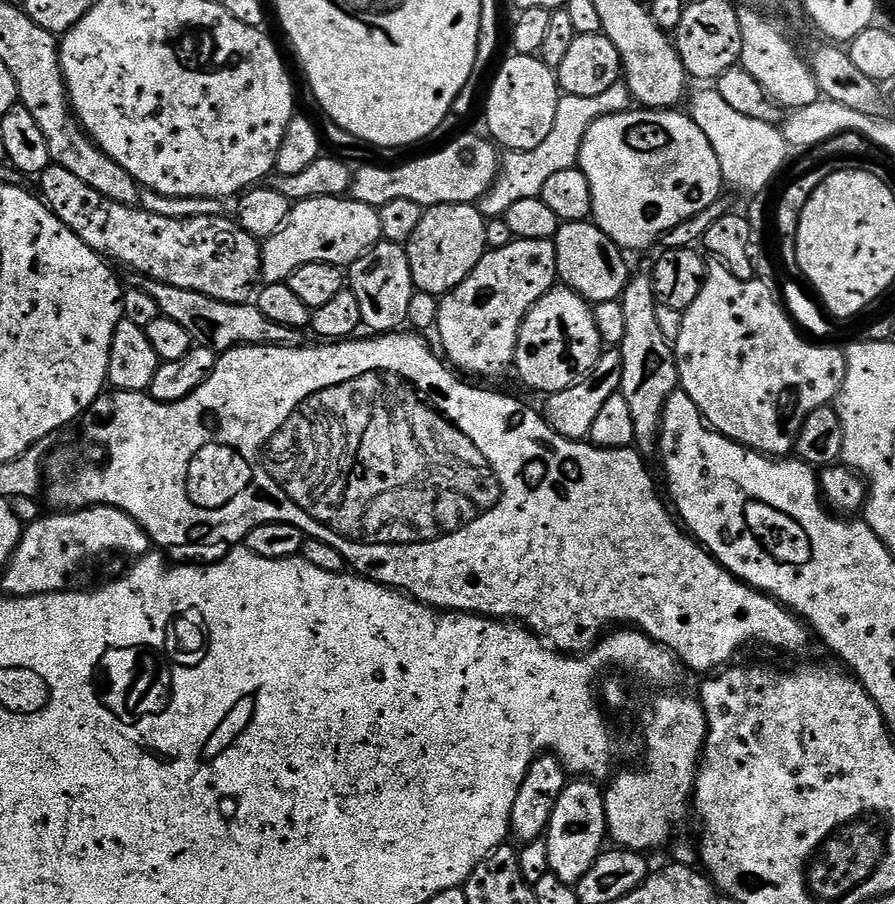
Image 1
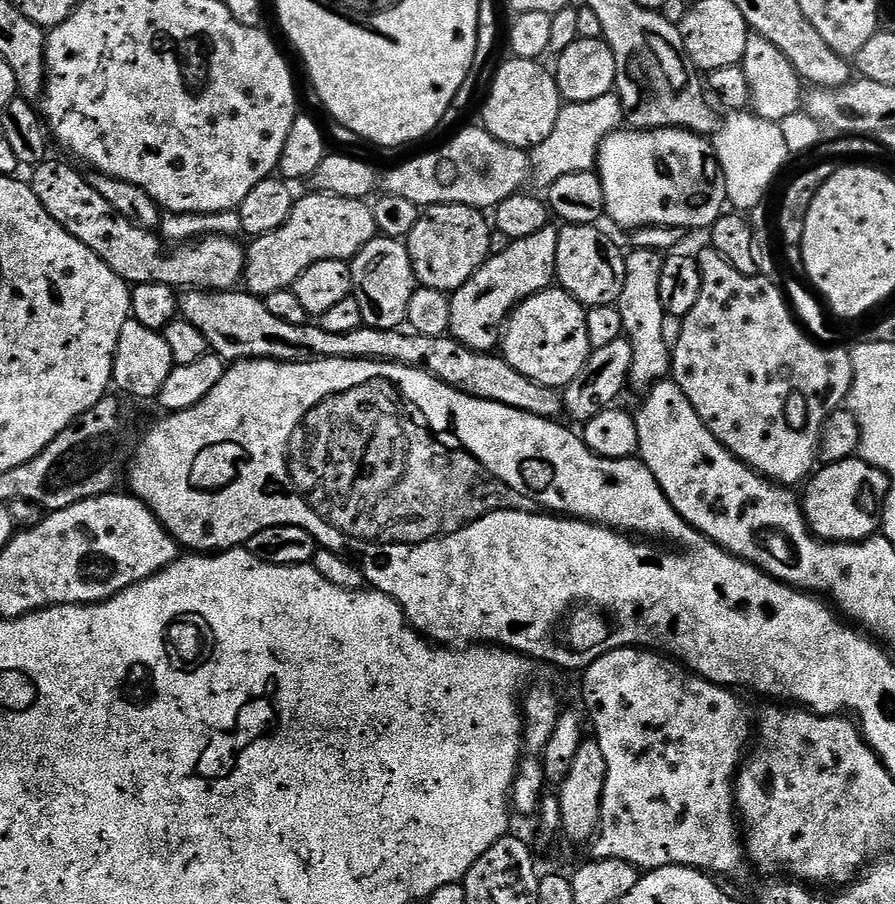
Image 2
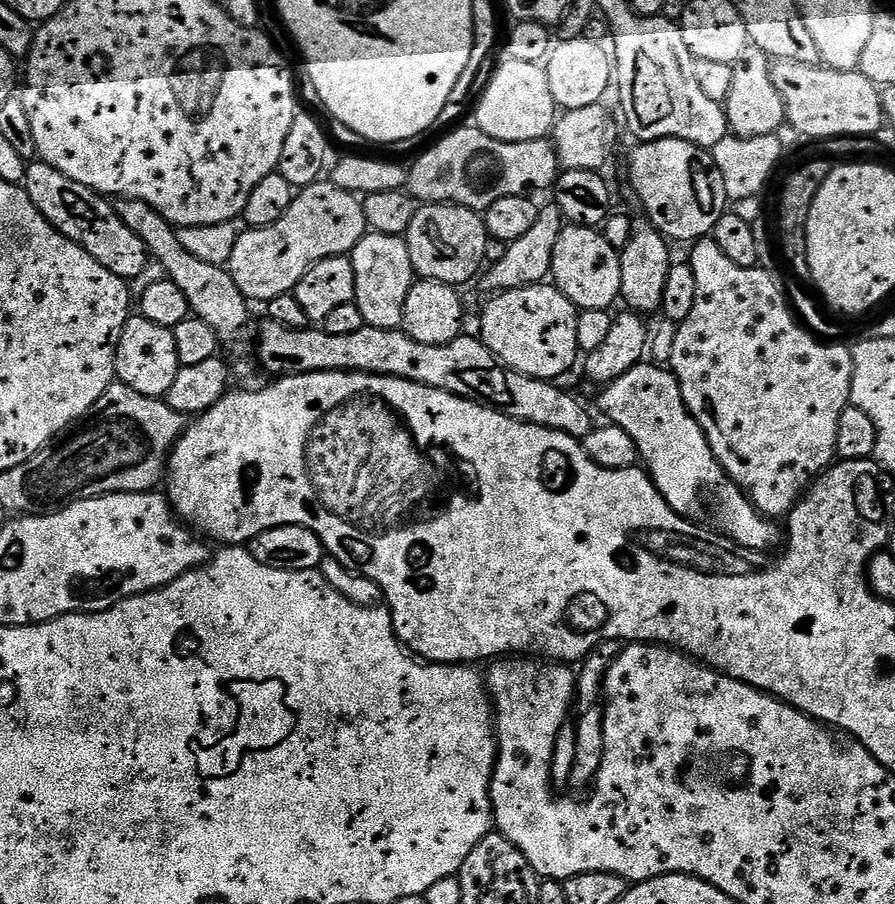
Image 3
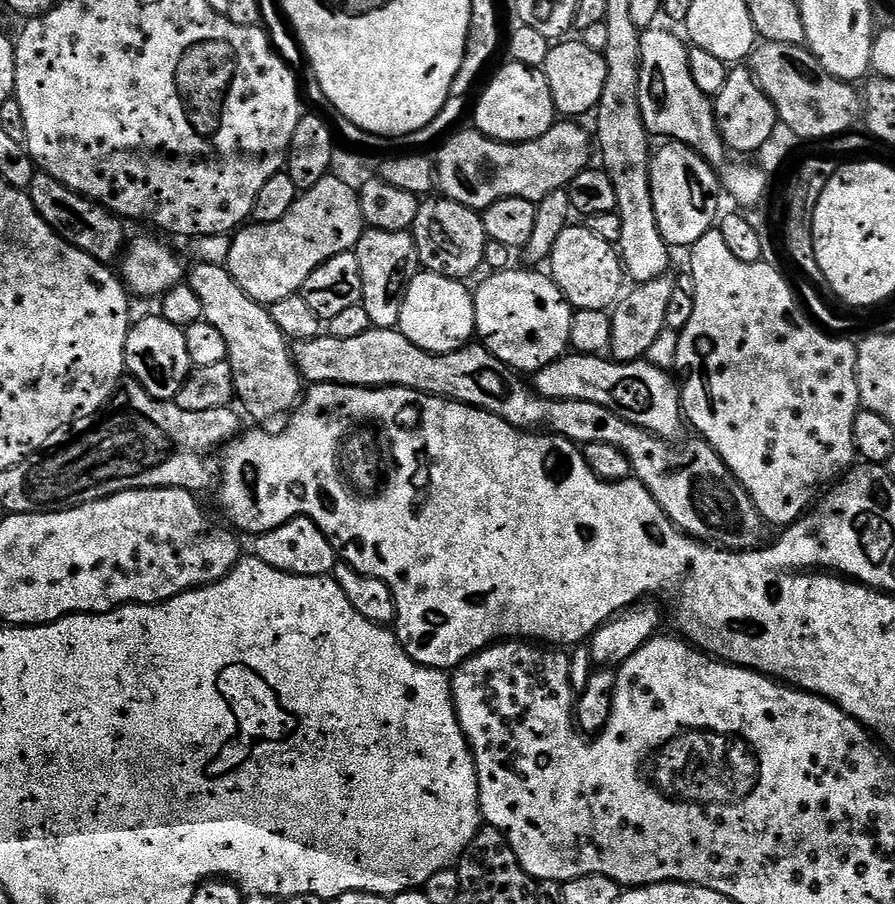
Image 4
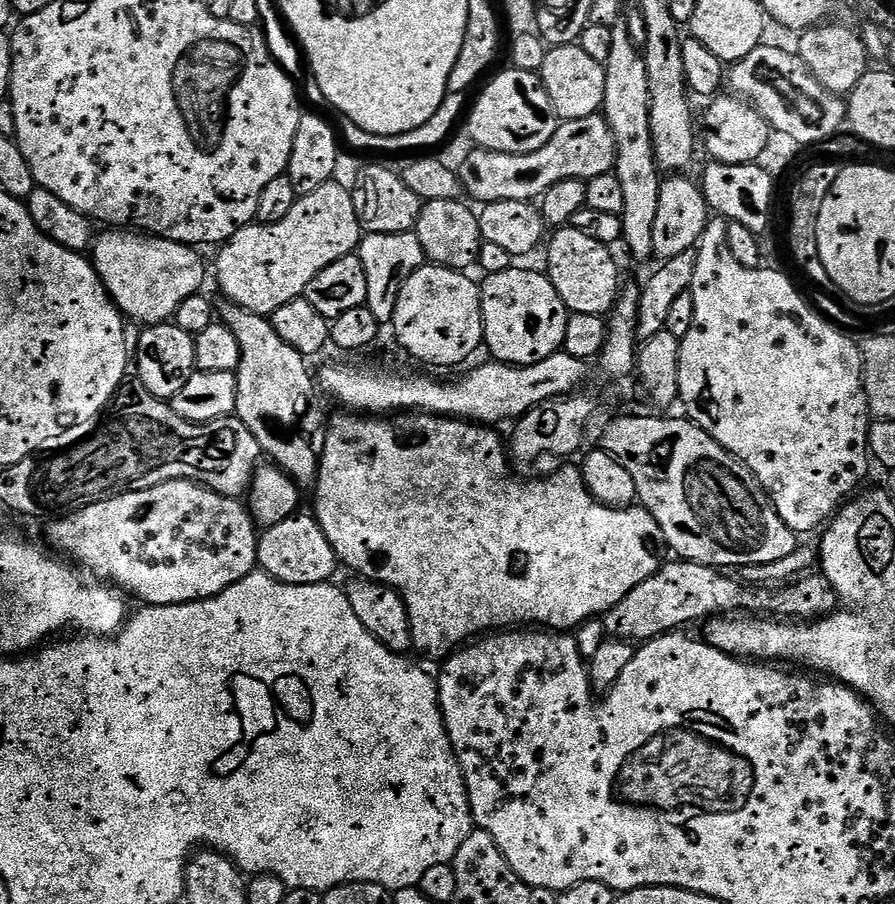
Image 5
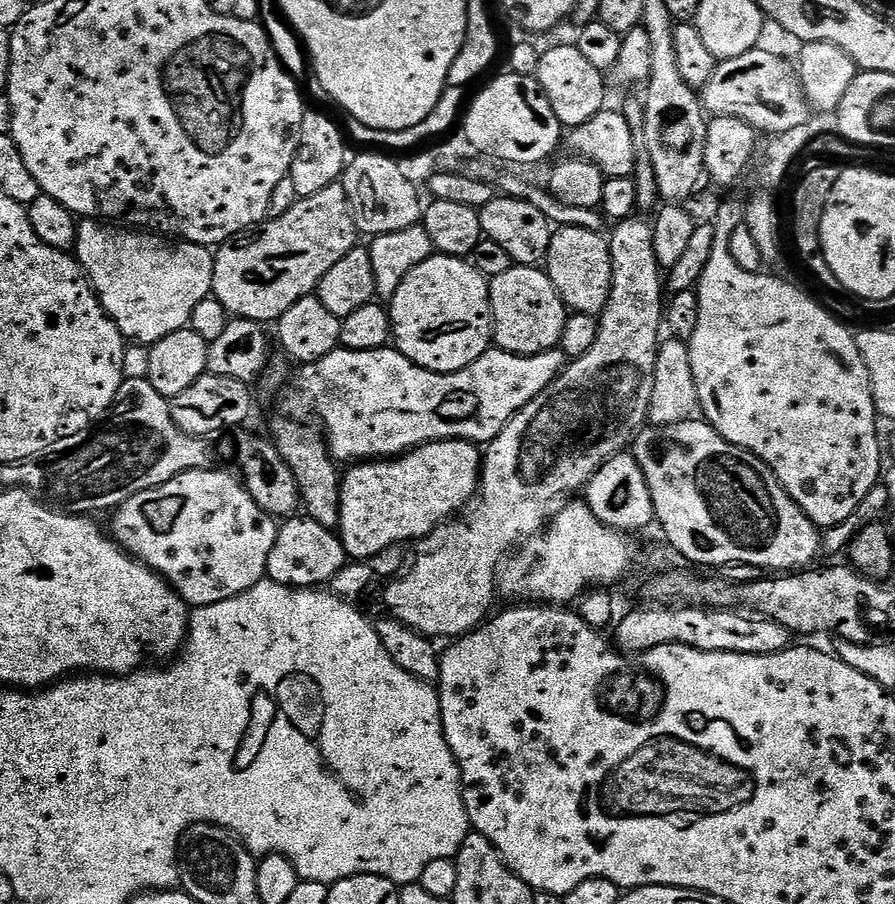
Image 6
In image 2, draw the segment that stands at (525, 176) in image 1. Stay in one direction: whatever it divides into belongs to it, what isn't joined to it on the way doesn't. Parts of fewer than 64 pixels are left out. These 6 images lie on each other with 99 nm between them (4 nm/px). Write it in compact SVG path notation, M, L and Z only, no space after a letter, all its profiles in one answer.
M615 91L602 98L594 98L594 102L565 103L558 114L558 122L554 122L550 138L531 149L531 179L547 186L566 174L593 171L602 142L624 123L624 107Z

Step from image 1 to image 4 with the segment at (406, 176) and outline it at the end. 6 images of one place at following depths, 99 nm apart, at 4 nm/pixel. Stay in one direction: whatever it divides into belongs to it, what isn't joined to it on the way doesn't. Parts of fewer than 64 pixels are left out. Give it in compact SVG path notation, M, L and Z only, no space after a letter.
M557 122L552 125L542 138L534 138L525 144L504 144L500 140L492 140L484 136L479 130L472 132L453 131L448 141L435 153L436 182L447 199L458 202L467 208L483 210L502 198L526 198L539 202L546 198L546 194L554 194L567 189L568 183L579 172L583 172L594 160L594 140L584 128L579 128L576 122Z

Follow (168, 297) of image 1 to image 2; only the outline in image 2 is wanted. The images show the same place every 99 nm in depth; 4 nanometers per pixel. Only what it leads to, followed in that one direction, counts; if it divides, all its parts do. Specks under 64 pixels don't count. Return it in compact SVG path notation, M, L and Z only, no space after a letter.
M247 290L185 291L180 296L179 315L201 332L209 349L225 362L281 360L308 364L311 360L330 358L386 360L390 364L408 364L411 368L423 368L425 372L437 376L441 382L449 384L454 390L465 392L479 400L498 402L502 406L514 406L514 410L522 410L526 414L556 420L564 412L564 397L557 389L542 386L526 378L526 374L518 374L518 370L514 370L514 366L510 366L503 355L475 352L448 334L417 336L404 330L387 332L381 328L367 326L350 330L350 334L330 334L322 330L316 322L281 322L274 318L274 314L270 314L270 310L266 310L261 297L254 296Z

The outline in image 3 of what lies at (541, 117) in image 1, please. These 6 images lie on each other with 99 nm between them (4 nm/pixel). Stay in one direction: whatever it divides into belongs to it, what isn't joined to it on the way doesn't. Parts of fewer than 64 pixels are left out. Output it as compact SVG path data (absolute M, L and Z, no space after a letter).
M505 59L492 76L480 105L476 108L475 127L502 142L530 142L545 139L555 129L558 109L550 94L550 78L541 65Z

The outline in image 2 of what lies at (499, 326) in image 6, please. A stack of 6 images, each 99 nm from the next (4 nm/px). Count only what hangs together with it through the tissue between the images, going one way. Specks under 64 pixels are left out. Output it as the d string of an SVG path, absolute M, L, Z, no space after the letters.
M559 286L547 288L545 292L535 292L530 298L516 305L502 329L502 355L518 374L526 374L534 382L547 388L563 390L584 369L590 353L593 351L586 334L586 308Z

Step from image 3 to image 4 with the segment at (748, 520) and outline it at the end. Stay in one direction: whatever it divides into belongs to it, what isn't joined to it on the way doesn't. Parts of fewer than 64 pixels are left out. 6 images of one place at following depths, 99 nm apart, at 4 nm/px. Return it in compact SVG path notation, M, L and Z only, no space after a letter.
M565 354L535 373L534 387L539 396L551 400L580 399L582 402L597 403L650 435L672 442L676 440L674 438L679 434L680 427L686 424L682 411L682 388L672 374L647 359L618 364L603 355Z

